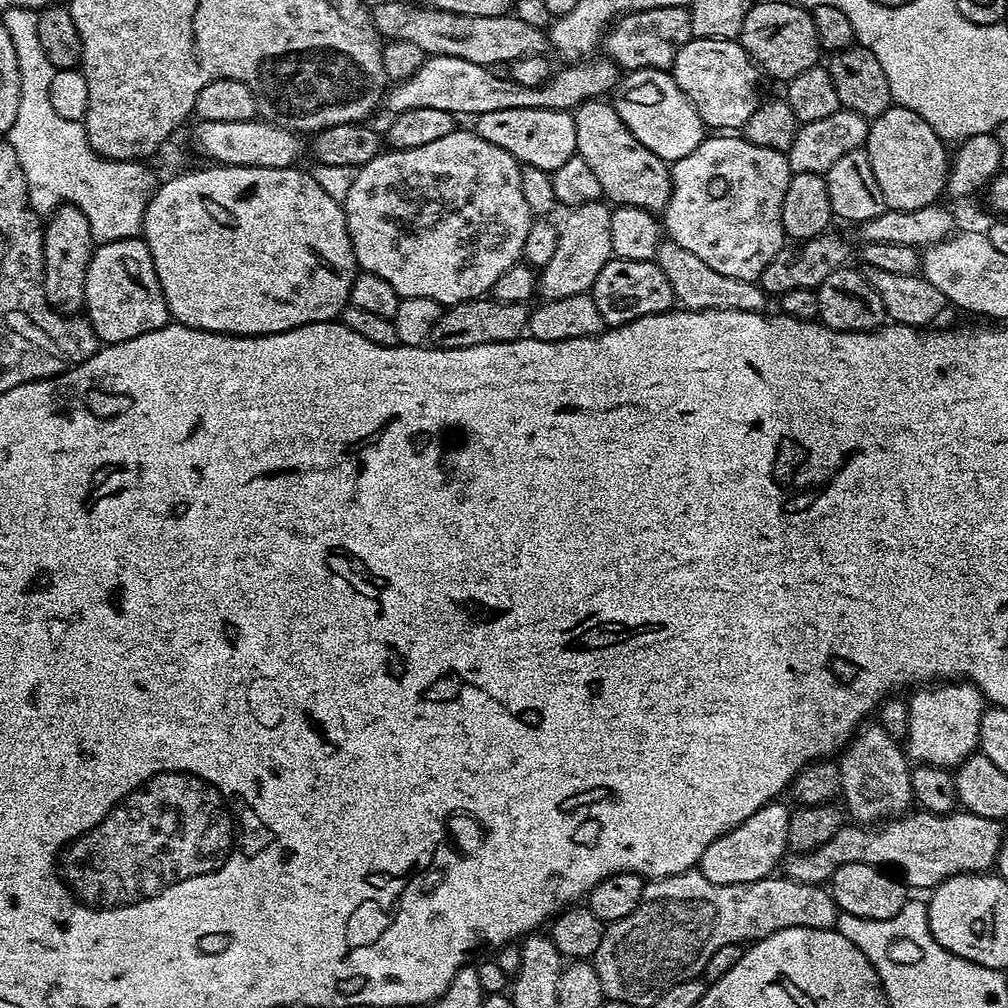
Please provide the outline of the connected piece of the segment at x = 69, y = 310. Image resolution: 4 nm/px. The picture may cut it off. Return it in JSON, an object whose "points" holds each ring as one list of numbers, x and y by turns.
{"points":[[59,204,47,217,44,230,44,270,42,279,46,302,62,316,77,315,84,308,86,270,94,251,90,222,73,204]]}

